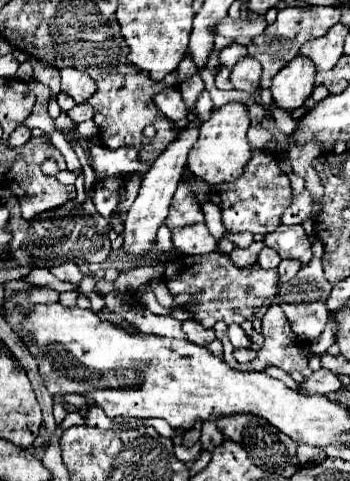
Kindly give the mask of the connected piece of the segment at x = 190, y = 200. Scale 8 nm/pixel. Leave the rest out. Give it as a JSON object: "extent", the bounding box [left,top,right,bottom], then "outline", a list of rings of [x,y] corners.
{"extent":[167,183,203,229],"outline":[[[179,183],[179,189],[171,201],[169,215],[167,215],[167,227],[177,229],[185,225],[193,225],[203,221],[203,211],[197,199],[191,193],[189,183]]]}

